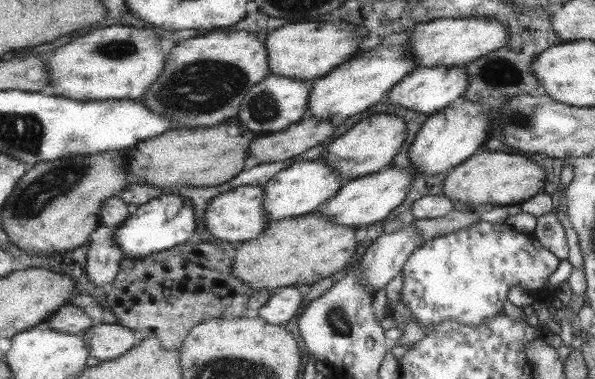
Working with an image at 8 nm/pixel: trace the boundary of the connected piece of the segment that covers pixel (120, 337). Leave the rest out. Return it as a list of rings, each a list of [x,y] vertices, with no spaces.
[[[95,322],[80,338],[88,347],[89,356],[100,362],[116,359],[134,345],[134,331],[120,324]]]

